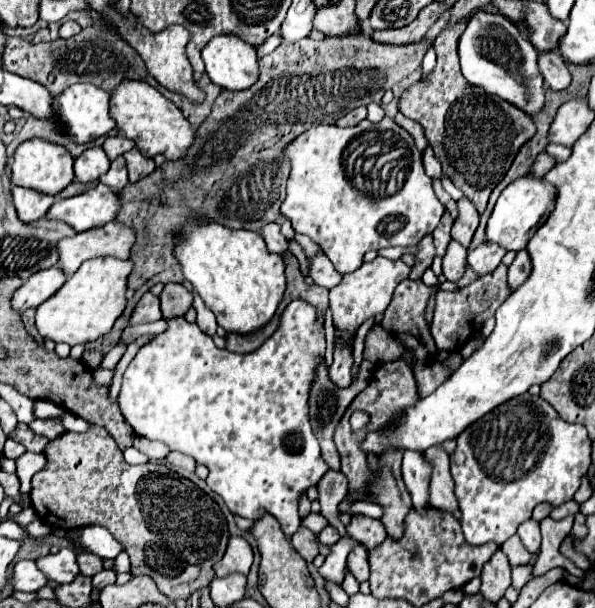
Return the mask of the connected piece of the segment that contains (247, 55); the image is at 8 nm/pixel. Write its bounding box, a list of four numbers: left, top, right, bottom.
[203,36,259,90]

